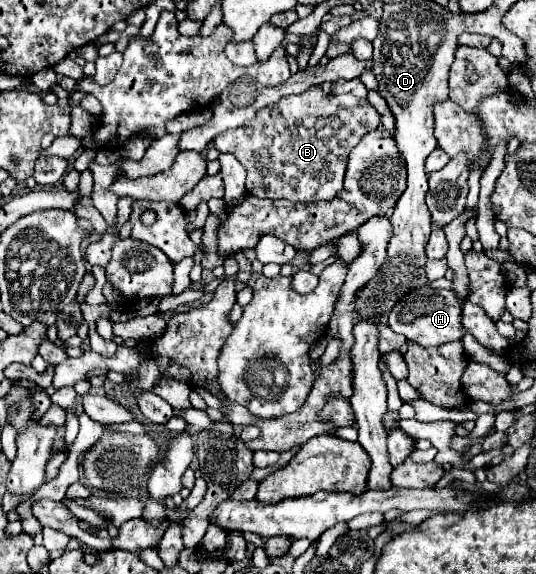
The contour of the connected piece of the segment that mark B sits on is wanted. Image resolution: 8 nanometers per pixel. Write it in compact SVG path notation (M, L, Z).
M314 86L298 96L280 98L276 104L260 110L254 120L214 138L218 152L234 154L240 164L248 170L246 192L258 198L286 198L290 202L316 202L332 200L344 184L346 162L352 148L360 138L380 126L380 114L368 100L356 98L352 94L324 94L322 86Z

